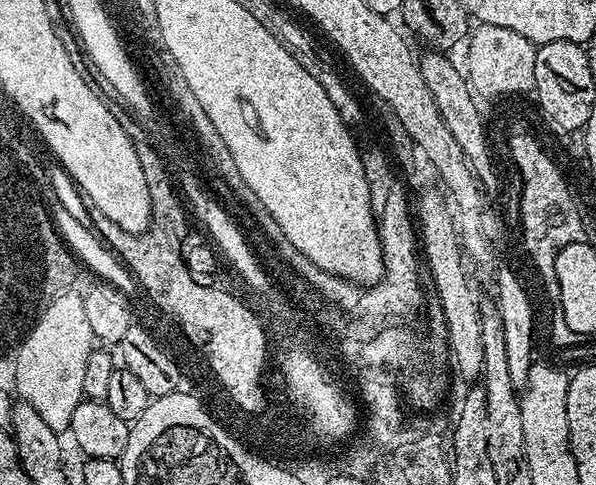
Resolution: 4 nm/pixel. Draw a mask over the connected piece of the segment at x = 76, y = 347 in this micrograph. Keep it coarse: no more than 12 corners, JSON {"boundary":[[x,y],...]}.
{"boundary":[[80,292],[52,301],[16,396],[67,429],[94,352]]}

